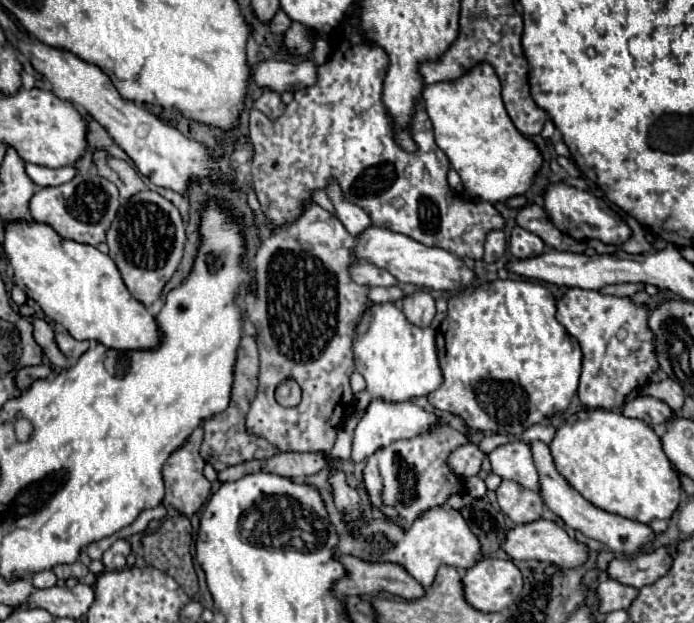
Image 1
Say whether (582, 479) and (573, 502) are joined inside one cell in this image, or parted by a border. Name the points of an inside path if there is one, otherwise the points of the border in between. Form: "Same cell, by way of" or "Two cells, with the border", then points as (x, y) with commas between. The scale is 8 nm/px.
Two cells, with the border (549, 446), (557, 471), (573, 489), (576, 489), (587, 501), (593, 503), (595, 507), (626, 518)

